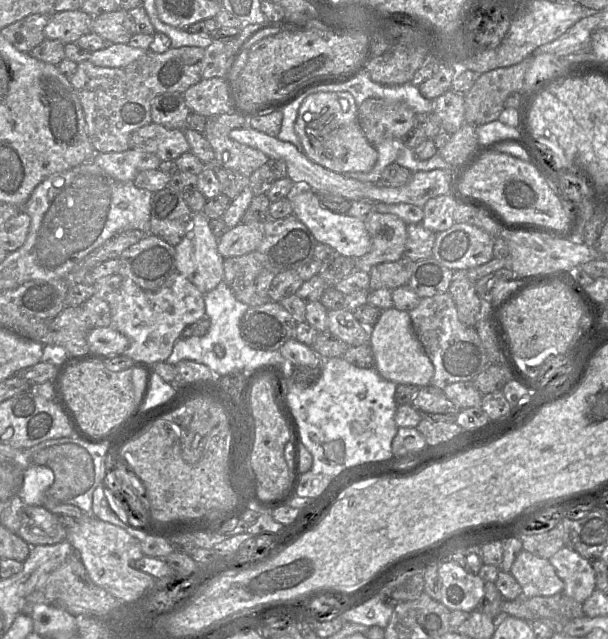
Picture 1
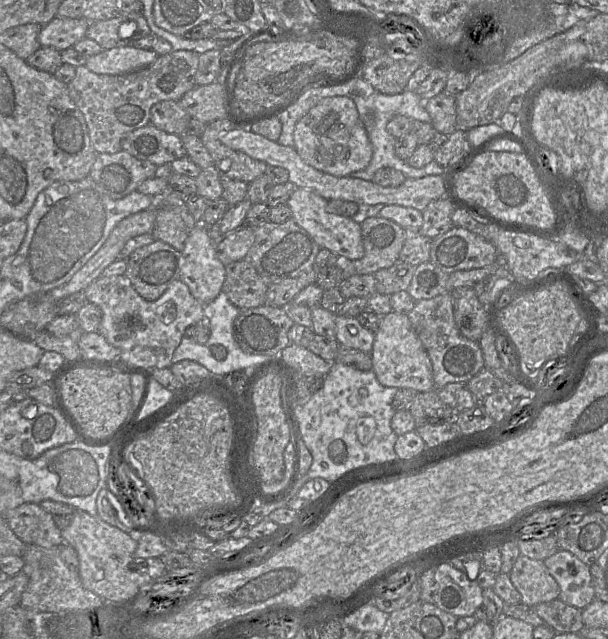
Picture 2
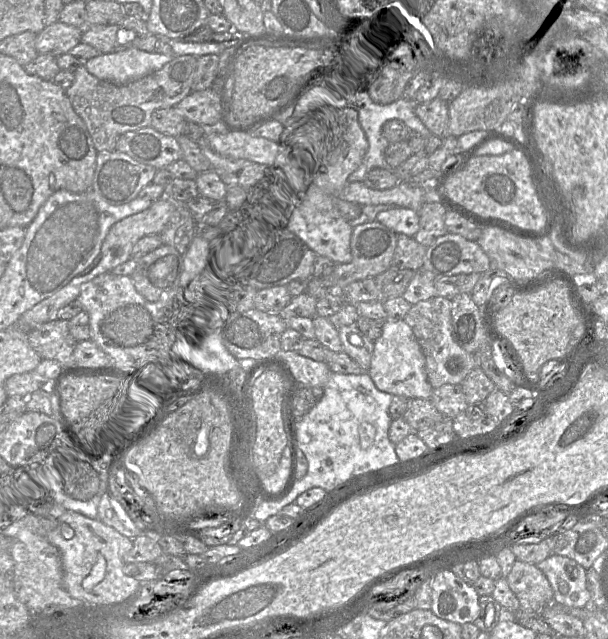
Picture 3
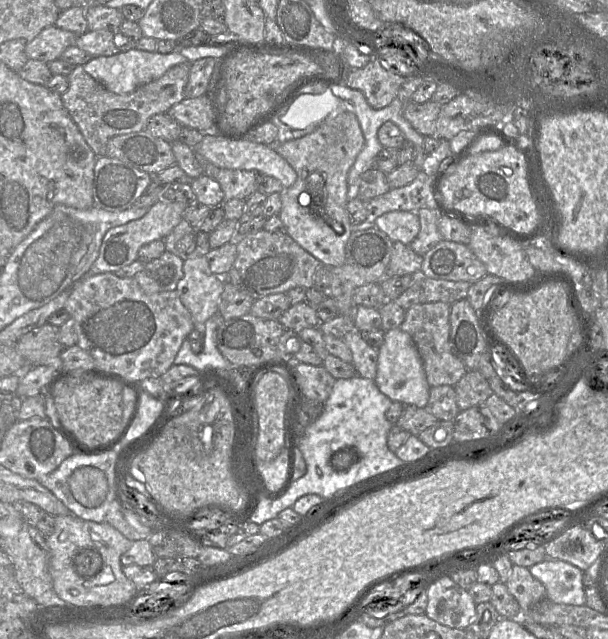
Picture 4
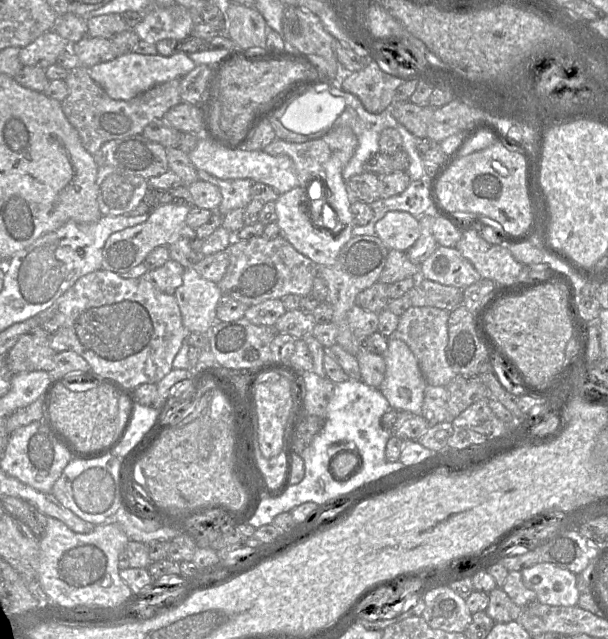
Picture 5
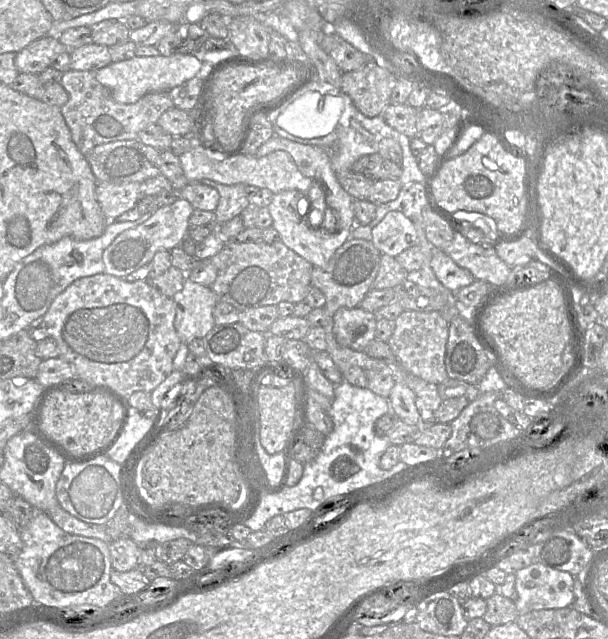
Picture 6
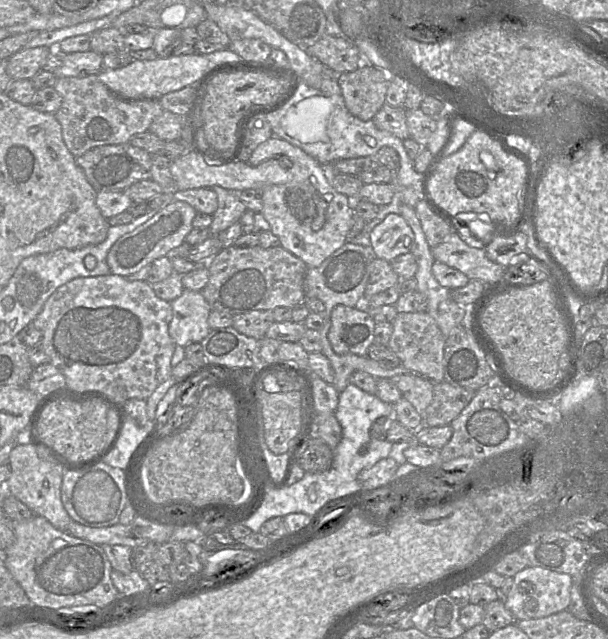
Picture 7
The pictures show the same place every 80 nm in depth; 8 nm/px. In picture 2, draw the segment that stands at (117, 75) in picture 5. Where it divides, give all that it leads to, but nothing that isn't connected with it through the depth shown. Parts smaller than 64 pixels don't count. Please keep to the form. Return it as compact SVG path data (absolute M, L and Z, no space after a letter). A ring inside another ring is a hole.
M122 46L89 56L85 66L96 74L121 75L146 67L158 57L152 49Z

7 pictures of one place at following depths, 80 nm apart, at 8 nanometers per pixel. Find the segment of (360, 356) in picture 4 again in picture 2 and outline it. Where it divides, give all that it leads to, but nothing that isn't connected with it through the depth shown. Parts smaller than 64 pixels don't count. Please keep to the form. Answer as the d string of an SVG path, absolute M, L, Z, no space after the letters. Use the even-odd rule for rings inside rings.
M336 315L335 325L336 340L340 343L340 346L371 353L374 342L374 332L364 328L356 317Z

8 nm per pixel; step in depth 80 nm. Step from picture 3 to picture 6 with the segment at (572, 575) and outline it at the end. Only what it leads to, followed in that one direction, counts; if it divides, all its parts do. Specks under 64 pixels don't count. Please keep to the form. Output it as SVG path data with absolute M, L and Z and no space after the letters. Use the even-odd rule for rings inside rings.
M532 563L515 574L517 599L514 601L519 614L535 610L552 610L571 607L574 600L575 577L540 563Z

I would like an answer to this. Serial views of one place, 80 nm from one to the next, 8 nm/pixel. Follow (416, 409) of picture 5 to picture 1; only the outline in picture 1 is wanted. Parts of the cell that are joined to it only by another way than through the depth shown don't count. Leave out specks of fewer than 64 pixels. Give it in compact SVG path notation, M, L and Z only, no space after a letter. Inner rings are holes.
M395 307L381 310L377 322L370 329L370 346L374 355L374 368L382 378L396 384L412 384L418 387L430 384L434 366L413 330L407 311Z

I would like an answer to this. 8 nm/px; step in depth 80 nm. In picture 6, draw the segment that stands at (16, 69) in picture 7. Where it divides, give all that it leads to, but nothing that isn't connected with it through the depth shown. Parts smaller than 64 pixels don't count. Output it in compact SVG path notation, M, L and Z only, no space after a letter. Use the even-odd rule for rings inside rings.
M45 35L16 54L15 66L19 73L39 75L50 67L57 55L63 50L66 49L58 39Z

